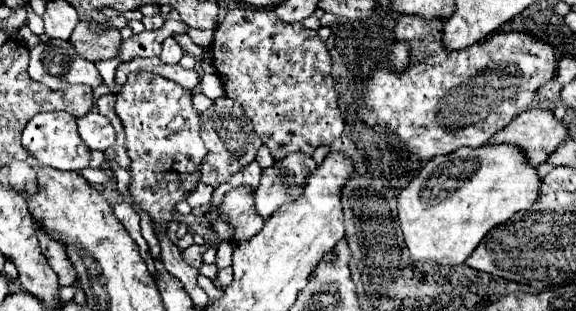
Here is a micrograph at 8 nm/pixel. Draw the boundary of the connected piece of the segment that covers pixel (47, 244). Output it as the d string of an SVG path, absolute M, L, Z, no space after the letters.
M36 222L34 228L36 228L36 236L38 236L38 240L40 240L42 254L44 254L46 260L50 262L52 270L58 274L60 284L62 284L62 286L70 286L70 284L76 280L76 270L74 270L72 262L68 260L64 246L62 246L58 240L54 242L54 238L50 238L50 234L46 232L46 228L40 226L38 222Z

